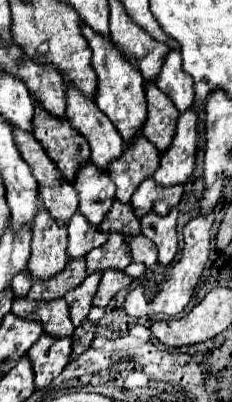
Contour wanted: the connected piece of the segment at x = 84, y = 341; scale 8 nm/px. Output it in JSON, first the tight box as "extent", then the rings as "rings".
{"extent":[72,328,92,358],"rings":[[[76,328],[76,334],[72,336],[72,342],[74,342],[74,346],[72,346],[72,358],[76,358],[78,354],[82,354],[90,346],[90,340],[92,340],[92,334],[84,336],[80,332],[80,328]]]}

